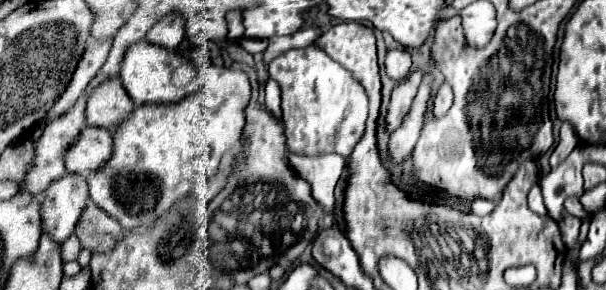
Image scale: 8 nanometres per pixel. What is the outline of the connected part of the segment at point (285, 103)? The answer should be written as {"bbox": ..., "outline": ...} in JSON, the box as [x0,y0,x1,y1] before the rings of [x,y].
{"bbox":[269,46,368,158],"outline":[[[319,46],[291,48],[269,63],[269,77],[281,88],[281,120],[287,148],[293,154],[319,156],[335,152],[343,158],[359,142],[368,117],[368,97],[364,88],[345,68],[329,60]]]}

